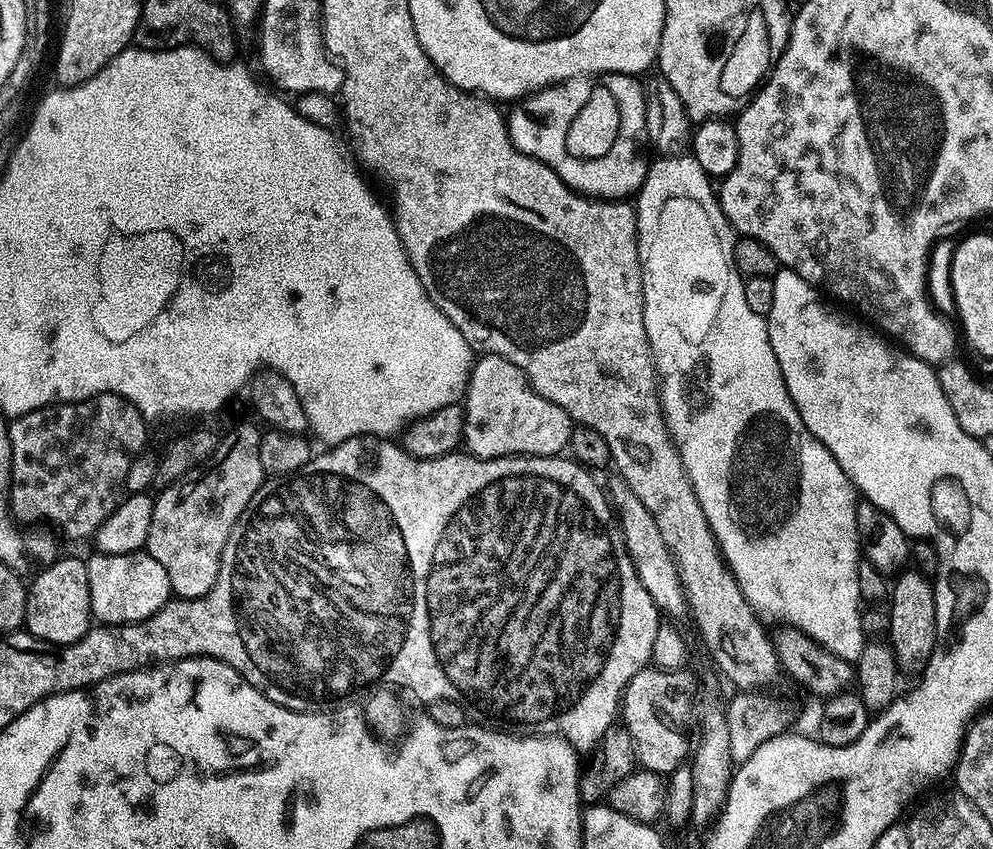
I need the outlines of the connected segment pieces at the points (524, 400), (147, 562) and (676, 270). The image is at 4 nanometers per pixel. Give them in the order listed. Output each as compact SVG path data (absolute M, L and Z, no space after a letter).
M481 355L473 363L472 375L468 378L468 390L462 400L464 409L464 439L467 451L482 460L495 456L554 456L568 448L574 422L554 402L542 398L534 391L519 366L501 356Z
M147 550L113 556L92 554L86 563L90 578L90 606L93 617L101 625L137 624L139 620L149 620L173 595L166 570L154 562Z
M690 154L660 156L649 163L644 184L634 200L636 245L642 270L644 325L648 345L652 351L652 361L656 364L664 420L668 423L668 433L676 443L676 449L680 451L692 489L706 514L709 526L712 527L712 533L716 536L716 543L719 544L728 567L732 569L732 575L740 583L744 597L748 599L748 605L761 617L784 618L787 625L801 628L810 639L836 656L857 658L862 654L866 643L860 621L862 599L859 594L859 564L862 561L862 549L856 525L858 489L842 470L842 466L838 466L834 454L830 454L830 450L814 436L806 422L802 422L782 378L778 358L774 358L774 346L770 346L768 321L765 317L754 314L754 310L750 310L750 305L746 303L745 277L736 271L734 265L724 264L724 256L720 256L720 244L716 244L716 236L712 236L712 224L708 224L708 208L712 208L715 201L708 200L708 192L713 187L713 181Z

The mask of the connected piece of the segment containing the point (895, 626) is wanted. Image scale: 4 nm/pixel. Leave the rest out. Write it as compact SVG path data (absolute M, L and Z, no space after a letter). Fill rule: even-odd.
M919 570L901 571L895 580L896 585L894 582L890 588L892 608L888 612L890 626L886 636L899 671L920 674L936 648L936 589L933 581Z

